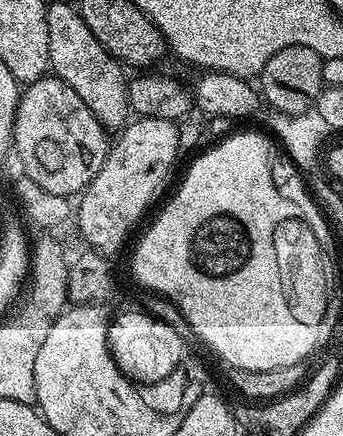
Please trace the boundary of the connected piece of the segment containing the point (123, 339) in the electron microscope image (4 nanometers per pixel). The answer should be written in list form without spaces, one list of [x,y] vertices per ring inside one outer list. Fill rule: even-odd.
[[[136,310],[122,312],[110,320],[108,340],[117,368],[140,386],[163,381],[186,356],[184,342],[172,325]]]

